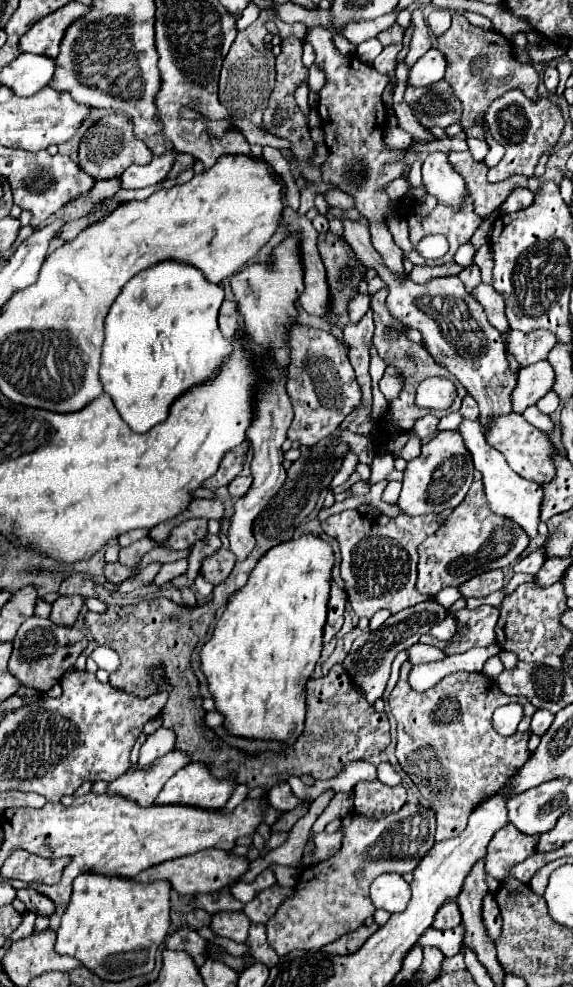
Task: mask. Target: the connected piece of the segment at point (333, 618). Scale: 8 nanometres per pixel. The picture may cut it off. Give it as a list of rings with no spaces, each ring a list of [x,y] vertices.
[[[336,585],[336,589],[332,589],[334,597],[338,599],[332,599],[330,597],[330,605],[328,605],[328,621],[326,621],[326,627],[324,627],[324,643],[330,643],[334,639],[334,635],[340,631],[342,623],[344,623],[344,605],[346,605],[346,591],[340,589]]]

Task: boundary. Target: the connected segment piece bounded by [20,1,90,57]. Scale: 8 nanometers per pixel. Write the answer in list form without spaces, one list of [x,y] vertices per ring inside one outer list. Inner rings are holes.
[[[70,1],[62,9],[46,15],[42,21],[34,23],[30,33],[26,33],[26,37],[22,37],[20,51],[58,57],[60,43],[66,35],[66,29],[74,21],[84,17],[86,13],[90,13],[90,5],[84,5],[80,1]]]

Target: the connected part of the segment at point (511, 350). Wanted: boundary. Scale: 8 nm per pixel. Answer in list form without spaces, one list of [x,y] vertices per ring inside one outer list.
[[[538,329],[534,333],[510,331],[506,339],[506,353],[512,355],[520,367],[546,359],[548,351],[556,345],[556,337],[544,329]]]

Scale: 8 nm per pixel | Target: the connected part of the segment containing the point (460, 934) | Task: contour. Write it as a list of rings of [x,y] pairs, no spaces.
[[[458,925],[458,927],[450,929],[450,931],[438,931],[438,929],[432,929],[432,927],[430,927],[430,931],[426,929],[424,935],[420,935],[418,943],[420,943],[422,947],[426,947],[426,945],[438,947],[446,957],[452,957],[452,955],[456,955],[456,953],[460,951],[462,939],[464,939],[464,929],[462,929],[462,925]]]

